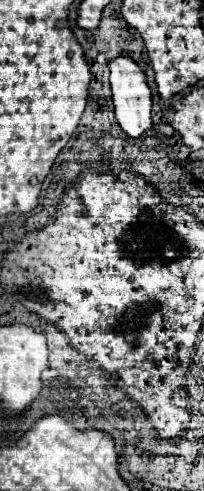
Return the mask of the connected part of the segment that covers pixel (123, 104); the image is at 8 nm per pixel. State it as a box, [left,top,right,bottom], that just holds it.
[109,56,153,138]

